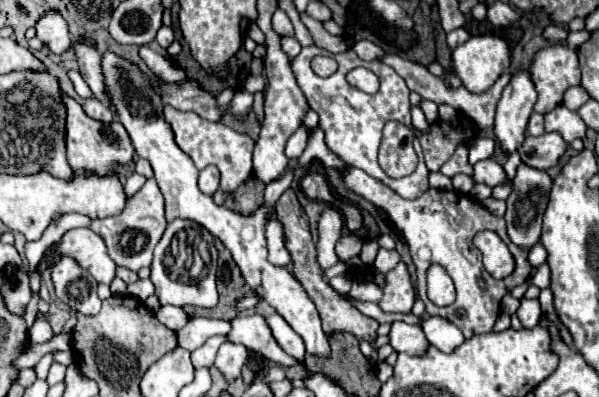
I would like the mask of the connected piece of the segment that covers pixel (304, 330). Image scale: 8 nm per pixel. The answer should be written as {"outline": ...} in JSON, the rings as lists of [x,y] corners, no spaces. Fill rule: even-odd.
{"outline":[[[106,51],[102,55],[102,73],[108,85],[108,97],[116,107],[118,121],[126,127],[138,157],[146,159],[156,175],[156,183],[166,199],[166,219],[172,221],[176,217],[190,219],[206,227],[214,237],[218,237],[230,251],[240,267],[246,283],[256,289],[284,319],[286,323],[304,339],[306,351],[318,357],[330,357],[330,343],[322,331],[320,315],[312,303],[312,299],[304,293],[304,287],[298,283],[292,273],[284,267],[276,267],[266,259],[266,241],[264,241],[264,227],[266,227],[266,207],[260,207],[254,215],[240,215],[226,207],[220,207],[212,201],[210,195],[204,195],[198,187],[198,169],[192,159],[176,145],[172,127],[162,115],[164,101],[150,87],[150,79],[128,59],[116,55],[114,51]],[[124,77],[132,79],[132,87],[124,87]]]}

